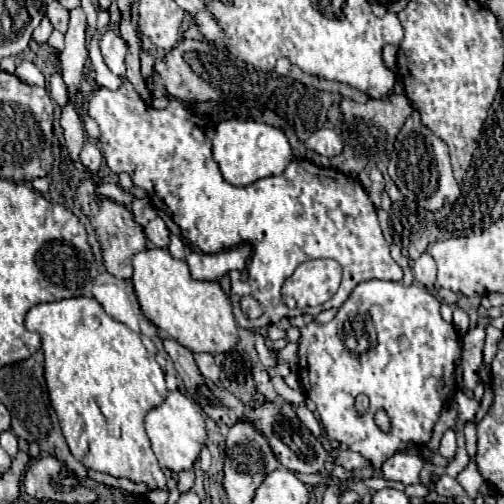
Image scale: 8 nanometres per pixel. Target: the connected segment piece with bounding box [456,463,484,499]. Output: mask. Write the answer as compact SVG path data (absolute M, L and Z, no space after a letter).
M468 463L468 467L466 467L456 479L458 479L458 483L466 489L466 493L468 493L472 499L478 497L480 485L484 483L484 479L482 479L482 475L478 473L478 469L476 469L474 463Z

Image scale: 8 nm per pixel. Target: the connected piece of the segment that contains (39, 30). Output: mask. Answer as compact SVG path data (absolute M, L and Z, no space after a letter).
M44 15L44 19L40 21L40 25L34 29L34 39L36 39L38 43L45 43L49 39L50 33L52 33L52 23L50 23L48 17Z

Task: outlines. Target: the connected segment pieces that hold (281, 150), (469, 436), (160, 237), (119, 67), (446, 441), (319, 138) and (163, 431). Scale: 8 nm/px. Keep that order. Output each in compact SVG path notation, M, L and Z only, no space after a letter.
M230 119L218 123L216 135L212 139L212 153L222 171L222 177L238 187L246 187L270 175L280 175L292 161L292 149L286 135L272 125L256 123L251 119Z
M468 421L464 425L464 437L466 437L468 455L474 457L474 453L476 453L476 421Z
M156 217L156 219L152 219L148 225L146 225L146 235L148 235L148 241L154 245L154 247L168 247L170 245L170 231L168 231L168 227L166 227L166 223L160 219L160 217Z
M106 31L102 37L100 37L100 53L104 57L104 63L108 65L108 69L114 73L114 75L124 75L126 67L124 67L124 57L128 53L128 45L126 41L114 33L114 31Z
M446 431L446 433L444 433L438 453L440 453L442 457L446 457L446 459L452 459L452 457L456 455L456 435L454 435L454 431Z
M320 129L310 135L310 139L306 141L306 147L332 159L342 153L342 139L332 129Z
M172 391L160 407L154 407L146 415L146 433L162 469L170 469L176 473L192 469L194 461L200 457L200 449L206 443L206 423L202 409L180 391Z

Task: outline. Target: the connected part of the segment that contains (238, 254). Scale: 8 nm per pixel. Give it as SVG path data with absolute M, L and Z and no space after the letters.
M240 245L236 249L230 251L222 251L222 253L200 253L200 251L190 251L186 257L186 263L190 267L190 273L194 279L202 279L202 281L216 281L218 277L222 277L224 273L232 271L232 269L244 269L246 259L250 257L250 247L248 245Z

